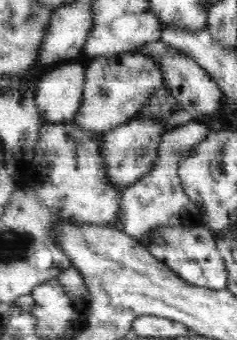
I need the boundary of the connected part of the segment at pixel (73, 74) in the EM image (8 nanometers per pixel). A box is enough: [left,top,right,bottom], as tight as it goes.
[34,63,86,124]

